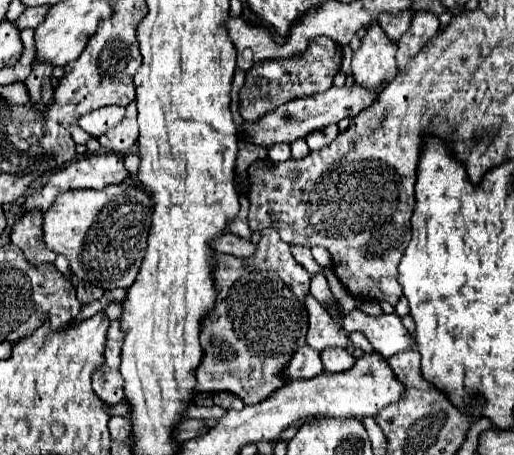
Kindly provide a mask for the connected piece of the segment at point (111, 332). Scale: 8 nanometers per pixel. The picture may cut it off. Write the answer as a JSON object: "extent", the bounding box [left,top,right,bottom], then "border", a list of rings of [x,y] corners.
{"extent":[93,320,123,404],"border":[[[113,320],[107,330],[105,362],[95,370],[93,388],[99,398],[107,404],[123,402],[123,378],[119,378],[119,346],[123,344],[123,330],[119,330],[119,320]]]}

